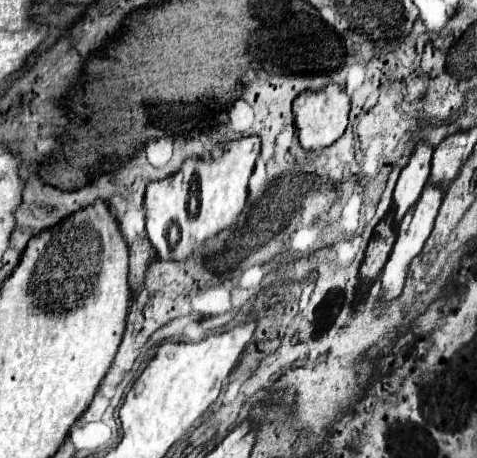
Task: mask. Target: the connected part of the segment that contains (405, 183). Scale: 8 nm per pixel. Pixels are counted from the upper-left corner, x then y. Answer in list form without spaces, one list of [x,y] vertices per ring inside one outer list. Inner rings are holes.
[[[419,145],[415,149],[415,153],[411,155],[409,165],[399,175],[399,181],[397,181],[395,193],[393,193],[395,229],[399,227],[405,213],[417,203],[417,199],[421,197],[421,191],[427,185],[429,169],[431,169],[431,155],[433,155],[433,149],[429,145]]]

